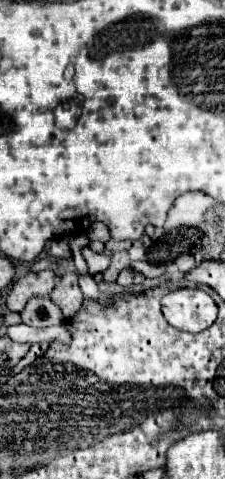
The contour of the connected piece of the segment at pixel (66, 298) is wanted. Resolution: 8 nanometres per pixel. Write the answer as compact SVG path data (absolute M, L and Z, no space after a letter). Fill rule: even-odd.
M65 273L49 297L63 311L65 319L73 317L77 309L81 309L81 303L83 303L83 295L77 285L77 273Z

